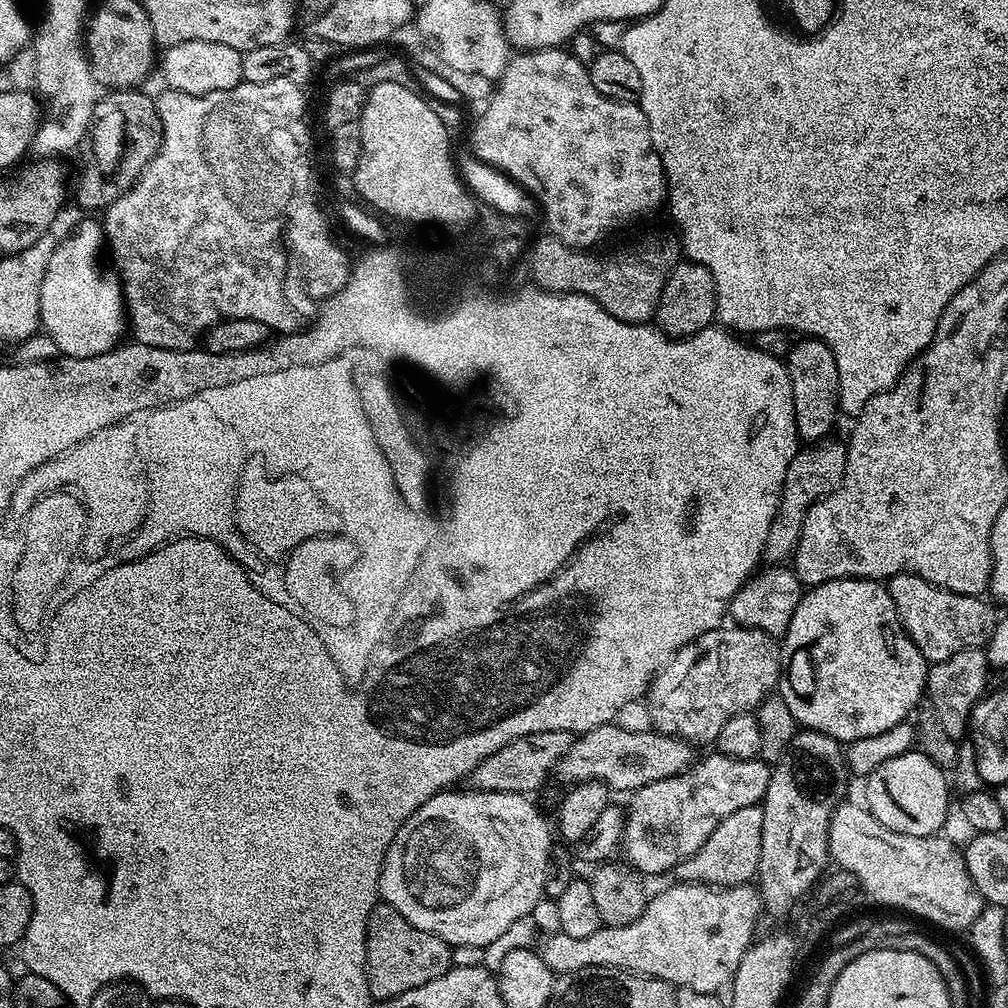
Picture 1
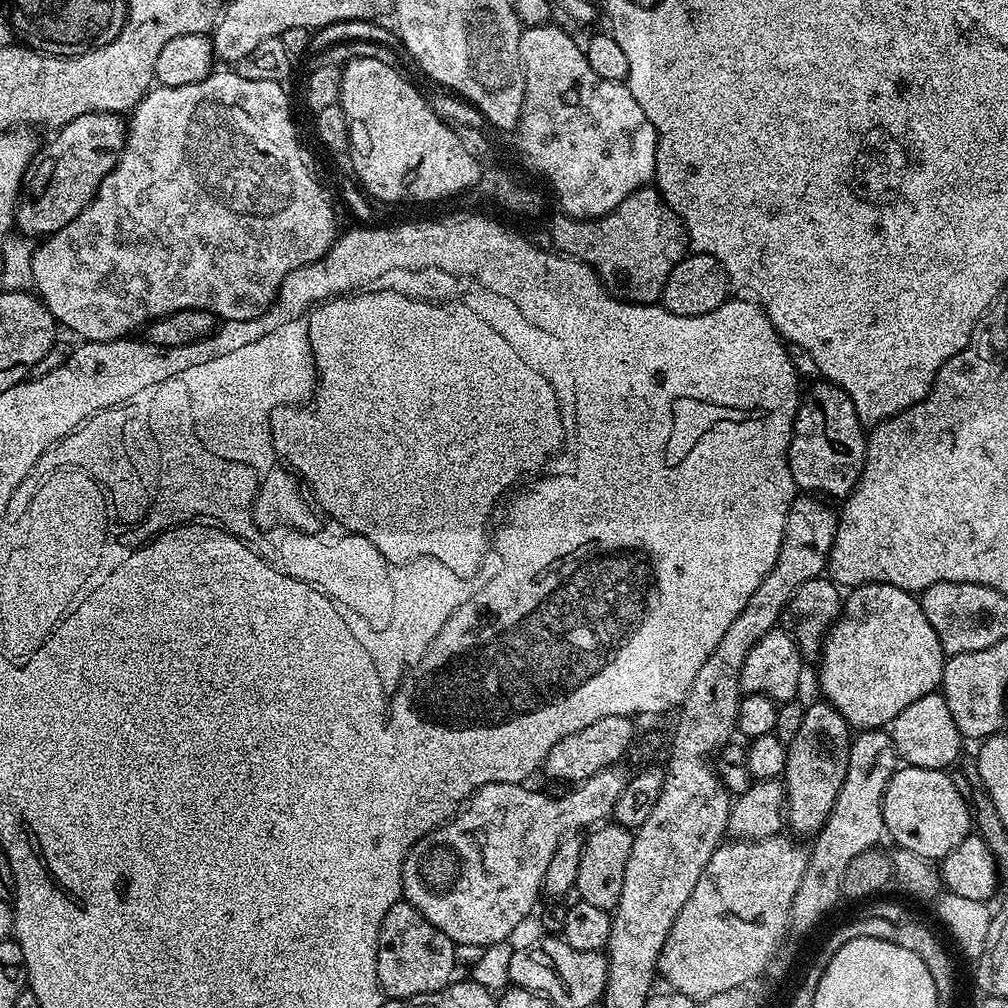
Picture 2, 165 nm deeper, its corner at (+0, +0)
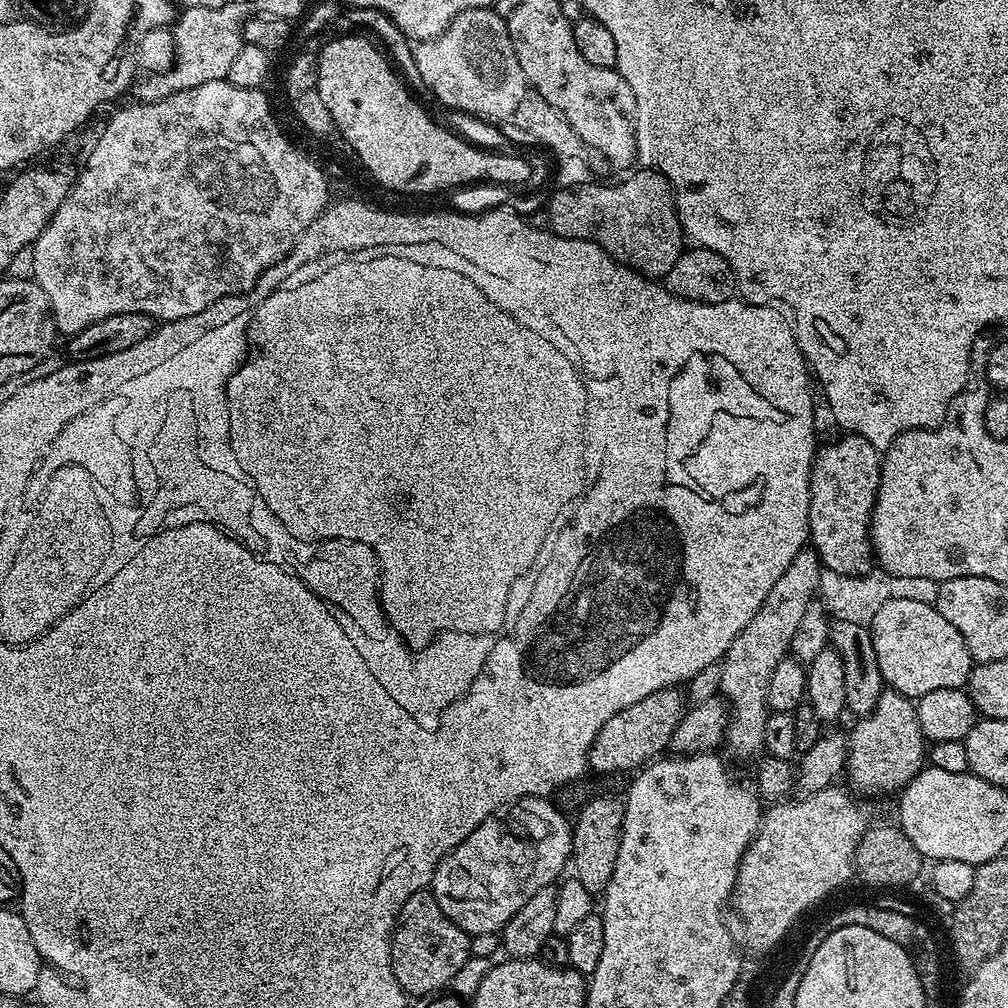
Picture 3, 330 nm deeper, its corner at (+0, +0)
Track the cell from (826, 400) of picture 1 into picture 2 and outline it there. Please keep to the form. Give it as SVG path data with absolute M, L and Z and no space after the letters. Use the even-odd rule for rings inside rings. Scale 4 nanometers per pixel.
M823 378L809 383L796 408L788 447L788 465L797 489L804 494L843 501L856 488L867 445L865 425L846 390Z

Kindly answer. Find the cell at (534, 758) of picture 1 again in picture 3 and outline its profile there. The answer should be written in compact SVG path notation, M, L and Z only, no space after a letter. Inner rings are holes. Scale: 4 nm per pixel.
M679 687L663 688L642 698L642 702L634 702L634 706L626 706L626 710L616 712L598 730L598 738L594 738L588 751L588 768L596 772L635 773L671 745L674 730L678 730L685 711L686 696Z

